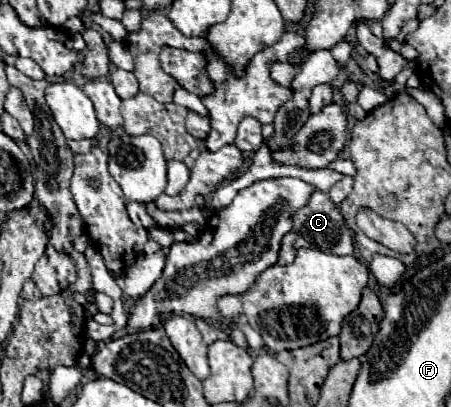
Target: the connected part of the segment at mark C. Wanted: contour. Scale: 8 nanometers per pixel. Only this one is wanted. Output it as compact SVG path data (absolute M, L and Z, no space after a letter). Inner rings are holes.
M313 192L309 202L299 208L293 216L293 232L297 234L295 248L315 248L321 252L337 254L337 256L347 256L353 254L353 232L345 224L345 218L339 212L339 206L329 198L327 192Z

